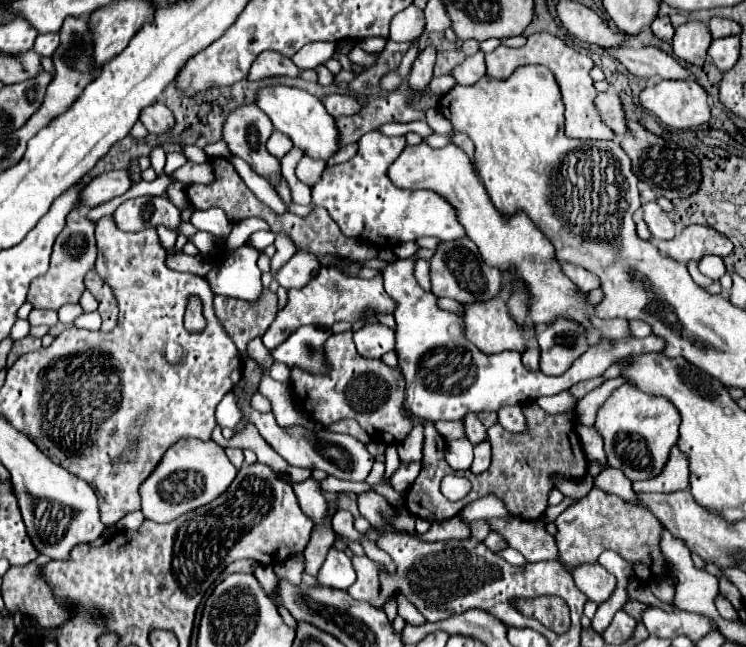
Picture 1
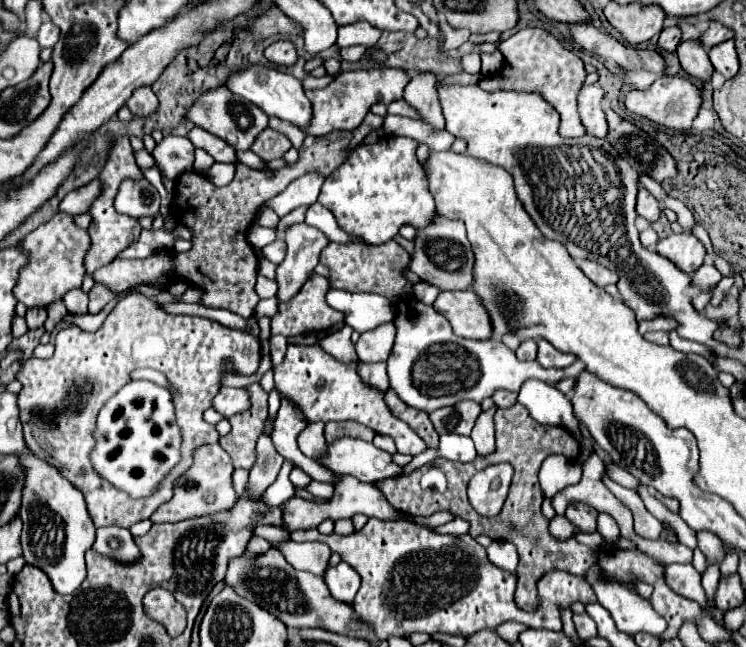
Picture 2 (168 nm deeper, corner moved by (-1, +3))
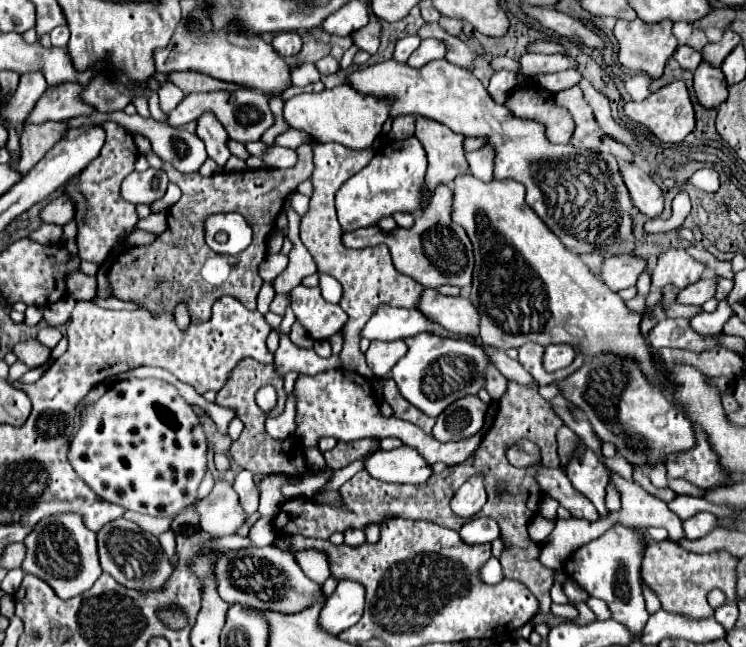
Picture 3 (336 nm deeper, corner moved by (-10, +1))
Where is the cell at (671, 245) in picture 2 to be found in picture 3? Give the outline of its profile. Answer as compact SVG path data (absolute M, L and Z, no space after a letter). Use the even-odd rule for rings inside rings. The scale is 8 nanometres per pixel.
M668 250L658 256L652 270L652 288L662 290L664 286L674 286L678 290L698 282L704 274L704 264L686 254L686 250Z

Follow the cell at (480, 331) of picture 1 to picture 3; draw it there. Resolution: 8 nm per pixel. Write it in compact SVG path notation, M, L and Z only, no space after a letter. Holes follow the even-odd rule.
M426 288L420 294L418 310L428 320L444 326L450 332L478 336L480 314L476 314L476 308L468 302L466 296L452 298L452 296L440 294L438 290Z

